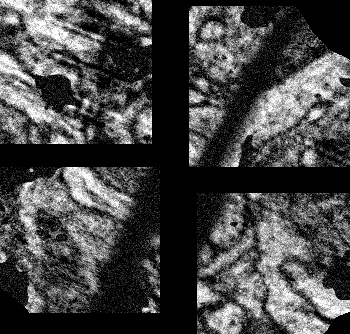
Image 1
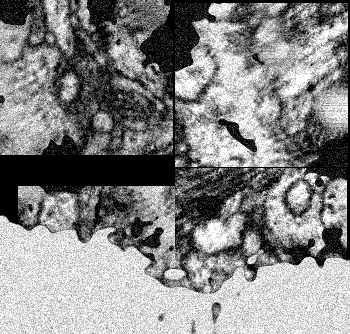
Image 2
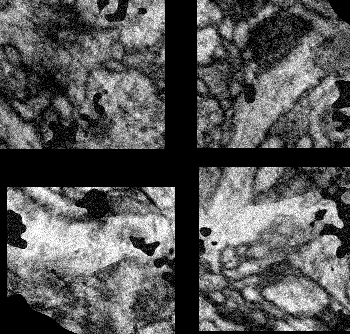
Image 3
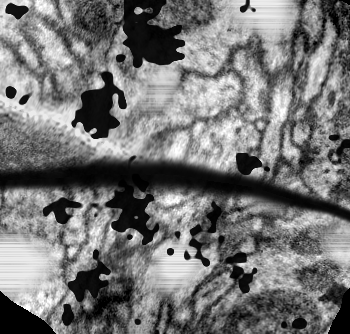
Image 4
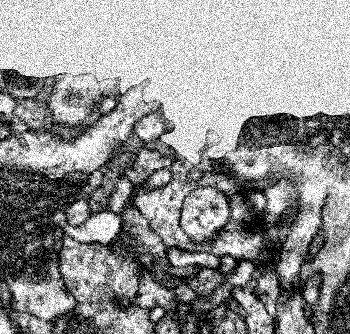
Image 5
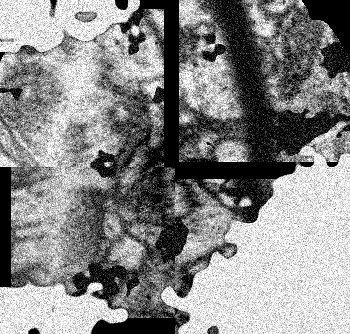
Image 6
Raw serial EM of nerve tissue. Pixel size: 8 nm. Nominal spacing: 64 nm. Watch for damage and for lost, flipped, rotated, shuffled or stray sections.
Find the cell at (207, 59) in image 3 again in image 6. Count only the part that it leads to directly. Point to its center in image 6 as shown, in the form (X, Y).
(124, 256)

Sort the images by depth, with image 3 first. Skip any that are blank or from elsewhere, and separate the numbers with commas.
3, 1, 5, 4, 2, 6

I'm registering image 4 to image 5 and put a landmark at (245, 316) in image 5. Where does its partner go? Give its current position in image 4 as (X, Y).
(136, 304)

